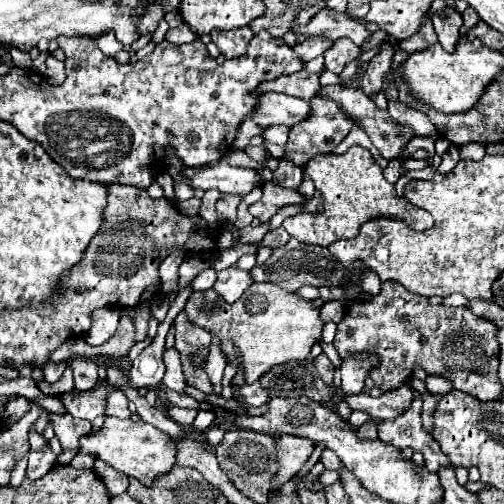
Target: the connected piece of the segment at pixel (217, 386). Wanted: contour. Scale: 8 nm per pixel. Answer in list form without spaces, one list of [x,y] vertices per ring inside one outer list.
[[[213,336],[209,347],[209,356],[205,361],[205,372],[213,384],[213,394],[217,396],[220,396],[222,392],[222,378],[227,363],[227,357],[221,350],[220,339]]]

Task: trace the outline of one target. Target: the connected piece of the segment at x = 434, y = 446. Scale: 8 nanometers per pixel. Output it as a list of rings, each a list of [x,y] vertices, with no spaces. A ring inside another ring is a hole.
[[[421,398],[413,400],[413,406],[395,420],[385,420],[377,426],[379,440],[393,444],[395,448],[413,448],[425,454],[425,466],[437,472],[443,466],[451,466],[449,458],[441,452],[441,446],[421,428]]]

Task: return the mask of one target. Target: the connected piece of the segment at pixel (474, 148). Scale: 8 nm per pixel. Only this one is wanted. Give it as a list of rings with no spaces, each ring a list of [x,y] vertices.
[[[463,144],[459,150],[461,150],[463,160],[467,160],[467,158],[481,160],[485,156],[485,146],[483,144]]]

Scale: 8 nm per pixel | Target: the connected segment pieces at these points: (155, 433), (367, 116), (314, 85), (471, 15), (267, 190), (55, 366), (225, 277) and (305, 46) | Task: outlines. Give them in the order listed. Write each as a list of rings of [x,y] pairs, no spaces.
[[[107,416],[103,430],[99,434],[89,434],[79,444],[83,452],[93,454],[95,458],[111,464],[115,470],[131,478],[137,478],[143,486],[153,486],[153,482],[159,476],[171,472],[171,468],[175,466],[175,456],[177,456],[175,440],[167,432],[155,428],[153,424],[121,420],[115,416]]]
[[[325,86],[325,88],[321,90],[321,96],[339,102],[339,106],[353,118],[353,122],[359,124],[359,126],[367,132],[367,136],[371,138],[371,142],[375,144],[375,148],[379,150],[379,154],[381,154],[385,160],[397,158],[399,152],[401,152],[401,150],[409,144],[409,140],[415,136],[415,132],[413,132],[411,128],[401,126],[401,124],[397,124],[395,120],[391,120],[391,116],[389,116],[387,110],[379,110],[379,108],[375,106],[375,102],[373,102],[371,98],[367,98],[367,96],[365,96],[361,90],[357,90],[357,88]]]
[[[301,70],[283,78],[277,78],[275,82],[265,82],[263,86],[259,86],[259,90],[265,92],[285,92],[289,96],[295,98],[303,98],[303,100],[311,100],[313,96],[319,94],[321,84],[319,84],[319,74],[311,74],[309,70]]]
[[[471,8],[463,10],[463,12],[461,12],[461,16],[463,16],[463,26],[461,26],[459,34],[461,34],[461,36],[465,36],[465,34],[467,34],[467,30],[479,22],[479,16],[477,16],[477,14],[475,14],[475,10],[471,10]]]
[[[267,182],[267,186],[263,186],[263,198],[255,204],[249,206],[249,212],[259,218],[261,222],[269,220],[279,208],[289,206],[289,204],[305,204],[307,198],[303,194],[299,194],[297,190],[291,188],[283,188],[275,182]]]
[[[47,362],[43,366],[43,374],[45,374],[45,380],[47,382],[57,382],[61,376],[63,376],[63,370],[67,368],[65,362]]]
[[[231,266],[223,272],[217,272],[217,280],[213,284],[213,290],[229,304],[233,304],[235,300],[241,298],[241,294],[245,292],[245,288],[249,288],[253,284],[253,278],[249,272],[239,270],[237,266]]]
[[[313,36],[313,38],[307,38],[305,42],[297,44],[295,50],[297,50],[299,58],[303,58],[305,62],[309,62],[309,60],[321,56],[321,54],[323,54],[325,50],[329,50],[331,46],[333,46],[331,40],[327,40],[327,38],[323,38],[323,36]]]

